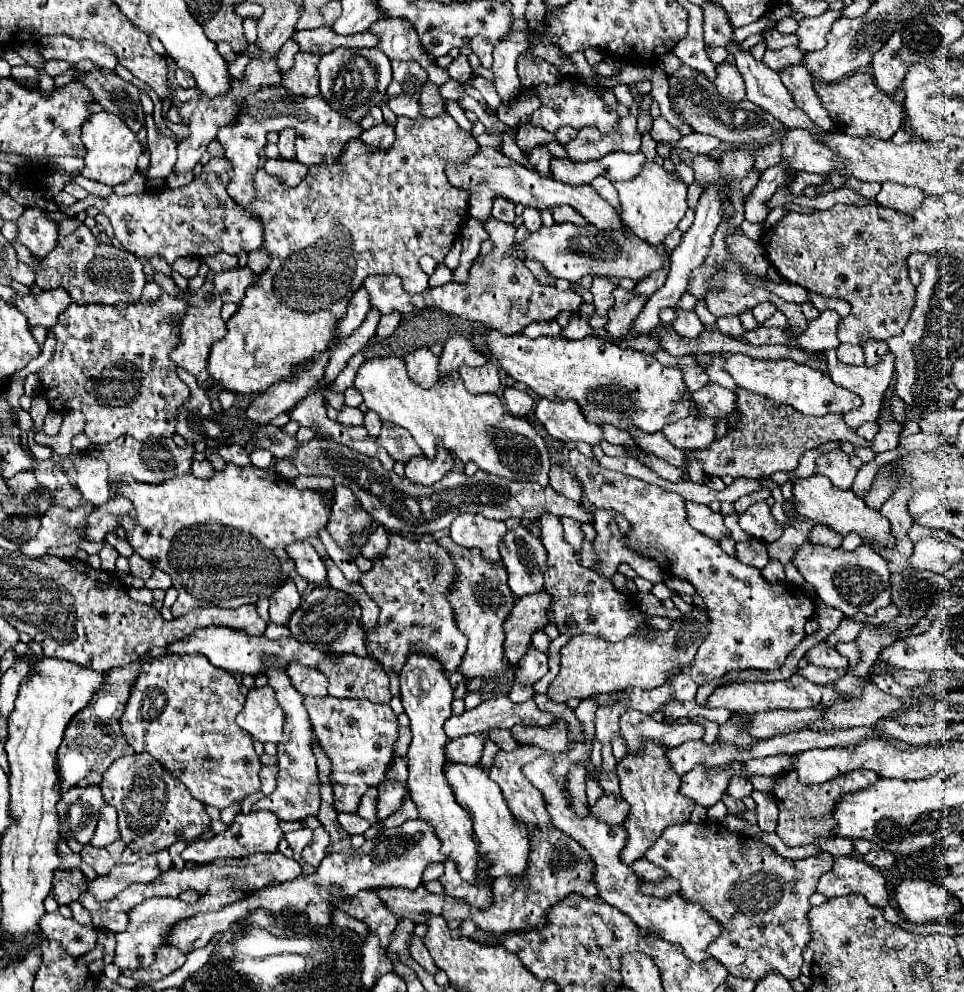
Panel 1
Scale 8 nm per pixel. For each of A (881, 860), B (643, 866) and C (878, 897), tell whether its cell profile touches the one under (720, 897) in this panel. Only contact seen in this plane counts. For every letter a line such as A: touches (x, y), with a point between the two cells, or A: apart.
A: apart
B: touches (656, 865)
C: touches (825, 873)

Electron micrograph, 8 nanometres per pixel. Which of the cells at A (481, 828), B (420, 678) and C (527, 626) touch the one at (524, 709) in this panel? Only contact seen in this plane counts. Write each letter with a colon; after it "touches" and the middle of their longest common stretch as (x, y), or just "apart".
A: apart
B: touches (443, 725)
C: apart

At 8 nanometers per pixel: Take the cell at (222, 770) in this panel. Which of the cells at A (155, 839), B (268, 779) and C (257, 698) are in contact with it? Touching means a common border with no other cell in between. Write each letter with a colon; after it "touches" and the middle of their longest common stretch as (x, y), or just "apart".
A: touches (173, 775)
B: touches (259, 777)
C: touches (239, 725)

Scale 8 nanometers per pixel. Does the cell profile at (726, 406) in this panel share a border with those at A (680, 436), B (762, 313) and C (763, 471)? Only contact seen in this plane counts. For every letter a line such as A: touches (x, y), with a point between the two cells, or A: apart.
A: touches (705, 416)
B: apart
C: touches (736, 407)

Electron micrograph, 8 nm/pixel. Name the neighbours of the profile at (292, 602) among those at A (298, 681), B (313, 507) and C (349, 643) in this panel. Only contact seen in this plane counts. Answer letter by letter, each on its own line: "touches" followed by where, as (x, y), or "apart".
A: apart
B: touches (280, 586)
C: touches (295, 610)

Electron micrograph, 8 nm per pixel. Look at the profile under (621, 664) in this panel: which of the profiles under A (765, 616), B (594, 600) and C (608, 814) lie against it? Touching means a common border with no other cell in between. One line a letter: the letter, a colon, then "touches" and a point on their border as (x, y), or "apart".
A: touches (702, 641)
B: touches (604, 637)
C: apart

